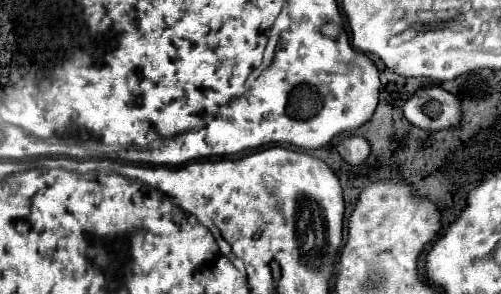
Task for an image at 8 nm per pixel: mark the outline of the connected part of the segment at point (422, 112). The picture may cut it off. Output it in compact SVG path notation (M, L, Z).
M439 86L417 90L403 110L405 118L423 130L445 130L461 122L461 100Z

